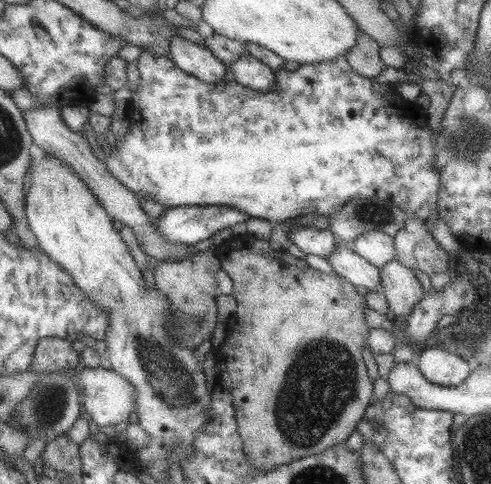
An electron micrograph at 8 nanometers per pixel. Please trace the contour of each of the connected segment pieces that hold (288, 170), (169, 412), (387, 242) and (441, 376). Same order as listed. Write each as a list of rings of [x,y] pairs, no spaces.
[[[145,49],[136,62],[141,74],[138,90],[132,94],[127,109],[129,118],[129,131],[122,140],[116,140],[114,153],[104,158],[108,170],[126,188],[129,188],[138,198],[154,200],[166,208],[178,206],[230,207],[246,213],[248,217],[264,219],[271,224],[278,224],[288,220],[296,220],[308,214],[327,215],[338,213],[346,203],[353,198],[376,197],[396,203],[410,216],[427,222],[432,216],[438,215],[438,191],[440,188],[440,171],[437,171],[436,149],[433,141],[433,132],[427,121],[424,109],[416,101],[403,99],[394,85],[377,84],[372,79],[358,74],[352,70],[345,56],[335,58],[330,62],[320,62],[302,65],[298,71],[288,69],[273,69],[275,87],[269,91],[256,90],[234,79],[226,78],[215,83],[204,82],[197,79],[181,68],[178,68],[169,57],[150,55]]]
[[[46,153],[40,159],[31,159],[24,213],[40,249],[60,264],[68,276],[72,276],[74,284],[84,291],[97,307],[109,314],[109,329],[104,339],[108,348],[106,357],[111,362],[112,370],[133,384],[137,396],[135,412],[140,417],[138,423],[150,435],[149,445],[138,449],[137,456],[145,461],[149,468],[151,463],[159,458],[166,459],[172,443],[179,440],[182,444],[172,449],[172,460],[180,466],[187,463],[193,453],[193,436],[207,421],[211,389],[194,356],[196,350],[186,349],[180,343],[176,343],[176,339],[172,339],[163,327],[169,315],[167,308],[171,302],[165,300],[163,292],[146,287],[143,274],[130,255],[120,232],[116,230],[114,220],[106,213],[106,209],[102,208],[102,204],[86,182],[62,159],[50,153]]]
[[[380,230],[364,232],[354,241],[353,252],[365,258],[370,264],[382,268],[387,262],[395,259],[394,237]]]
[[[430,346],[420,353],[416,365],[429,382],[448,387],[462,384],[472,371],[468,361],[462,356],[438,346]]]

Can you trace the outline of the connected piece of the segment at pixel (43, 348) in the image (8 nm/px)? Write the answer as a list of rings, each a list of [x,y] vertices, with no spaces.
[[[57,337],[42,338],[33,353],[29,370],[44,374],[79,367],[81,358],[72,343]]]

